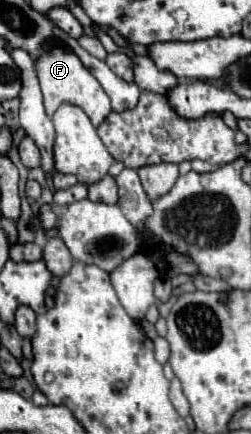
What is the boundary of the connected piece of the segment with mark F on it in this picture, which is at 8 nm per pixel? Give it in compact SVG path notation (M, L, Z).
M49 40L43 44L43 54L37 56L35 60L35 68L37 68L37 76L41 82L41 90L43 90L43 98L45 98L45 108L47 114L53 116L55 110L69 102L69 104L77 104L85 110L85 114L89 116L89 120L93 122L93 126L99 126L111 112L111 102L109 96L105 94L105 90L101 88L101 84L93 78L93 74L81 64L81 60L77 58L77 54L63 42L59 40Z

